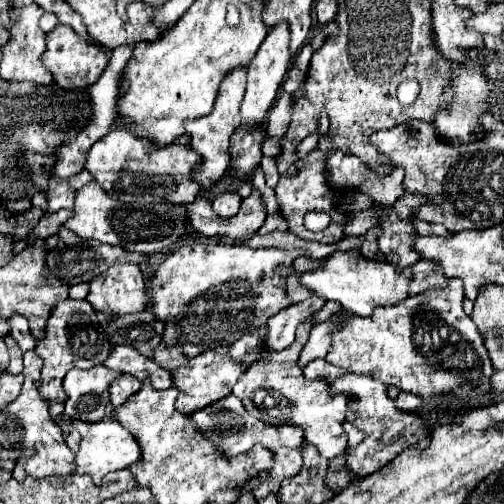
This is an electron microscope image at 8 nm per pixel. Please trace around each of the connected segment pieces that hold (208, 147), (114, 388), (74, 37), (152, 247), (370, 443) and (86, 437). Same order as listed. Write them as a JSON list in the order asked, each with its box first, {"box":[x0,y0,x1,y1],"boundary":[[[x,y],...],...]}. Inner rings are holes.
[{"box":[186,68,246,188],"boundary":[[[236,68],[236,72],[232,72],[232,76],[226,76],[224,84],[220,84],[220,94],[216,98],[212,114],[208,114],[200,120],[186,122],[186,132],[192,136],[190,148],[202,156],[202,166],[196,172],[196,178],[200,180],[200,184],[204,188],[210,186],[212,182],[220,180],[224,176],[224,172],[228,170],[230,136],[240,128],[240,104],[244,98],[244,90],[246,90],[246,68]]]},{"box":[110,376,142,408],"boundary":[[[118,376],[112,386],[110,386],[110,402],[114,408],[118,408],[120,404],[124,404],[124,400],[128,400],[128,396],[136,394],[142,388],[142,382],[132,378],[132,376]]]},{"box":[42,24,108,90],"boundary":[[[58,24],[46,34],[46,50],[42,54],[42,64],[48,68],[52,78],[56,78],[54,82],[60,84],[64,90],[86,88],[94,84],[100,78],[100,72],[104,72],[104,68],[108,66],[108,54],[100,46],[80,38],[70,26]]]},{"box":[66,180,190,254],"boundary":[[[94,180],[78,190],[74,218],[66,222],[66,228],[84,240],[100,240],[102,244],[122,246],[130,252],[144,254],[168,252],[180,238],[190,234],[188,210],[182,204],[124,204],[118,198],[108,196]]]},{"box":[330,374,432,476],"boundary":[[[346,374],[336,378],[330,388],[334,392],[352,392],[358,396],[352,399],[348,410],[348,422],[364,434],[364,440],[348,454],[348,468],[352,468],[356,476],[370,476],[372,472],[378,472],[384,468],[384,464],[390,464],[408,444],[416,444],[420,450],[430,444],[432,428],[426,426],[418,414],[398,410],[386,396],[386,386],[376,378],[366,374]]]},{"box":[72,406,140,486],"boundary":[[[108,406],[108,412],[106,412],[104,420],[96,422],[96,424],[84,424],[80,420],[74,420],[72,424],[76,428],[80,428],[80,434],[82,434],[82,444],[80,444],[80,450],[76,452],[76,474],[92,476],[96,486],[102,484],[102,478],[108,472],[124,470],[124,468],[132,466],[140,460],[140,446],[138,446],[136,438],[126,428],[122,428],[118,424],[112,406]]]}]

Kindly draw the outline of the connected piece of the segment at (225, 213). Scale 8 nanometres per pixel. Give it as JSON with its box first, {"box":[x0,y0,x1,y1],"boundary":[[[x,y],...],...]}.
{"box":[214,192,242,218],"boundary":[[[224,192],[214,198],[214,210],[222,218],[236,216],[236,212],[240,210],[240,204],[242,204],[242,198],[236,192]]]}

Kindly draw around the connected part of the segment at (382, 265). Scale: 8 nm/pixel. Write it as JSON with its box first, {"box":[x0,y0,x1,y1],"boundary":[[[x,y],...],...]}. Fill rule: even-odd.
{"box":[300,250,414,316],"boundary":[[[348,250],[348,252],[336,252],[334,256],[326,258],[322,268],[306,272],[304,276],[300,276],[300,280],[316,296],[324,296],[326,300],[338,300],[344,310],[354,312],[358,316],[370,316],[372,310],[378,306],[392,306],[400,304],[400,300],[406,300],[410,296],[412,276],[414,274],[410,268],[398,274],[396,268],[392,268],[392,264],[388,262],[366,260],[358,250]]]}

